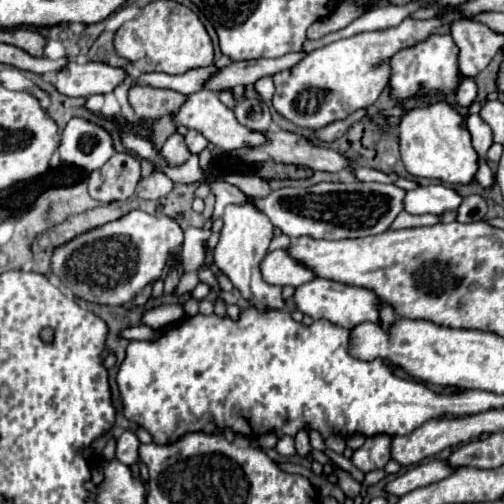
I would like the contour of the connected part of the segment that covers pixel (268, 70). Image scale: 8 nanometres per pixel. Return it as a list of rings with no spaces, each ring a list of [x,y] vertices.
[[[290,52],[290,54],[284,54],[280,58],[270,58],[270,60],[260,58],[260,60],[250,60],[250,62],[232,62],[230,66],[216,70],[204,82],[204,88],[220,92],[220,90],[232,90],[238,84],[248,86],[264,76],[272,76],[280,70],[292,68],[302,58],[304,58],[304,52]]]

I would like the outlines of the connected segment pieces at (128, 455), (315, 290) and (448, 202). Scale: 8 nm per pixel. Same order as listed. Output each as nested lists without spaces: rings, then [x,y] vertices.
[[[124,430],[122,436],[118,438],[118,448],[116,448],[118,460],[128,466],[138,462],[138,446],[140,446],[138,436],[132,430]]]
[[[312,278],[310,282],[298,286],[292,294],[292,300],[294,300],[296,308],[302,314],[310,316],[312,320],[326,318],[342,328],[352,328],[352,326],[362,324],[362,322],[378,322],[380,320],[378,308],[376,308],[380,298],[374,292],[370,292],[366,288],[354,288],[354,286],[340,284],[340,282],[332,282],[326,278]]]
[[[444,184],[418,186],[408,190],[404,196],[404,210],[410,214],[444,214],[448,210],[458,210],[462,198]]]

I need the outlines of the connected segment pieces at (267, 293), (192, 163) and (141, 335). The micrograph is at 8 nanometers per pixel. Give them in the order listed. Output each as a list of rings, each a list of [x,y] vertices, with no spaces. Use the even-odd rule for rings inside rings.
[[[228,204],[222,220],[224,228],[220,232],[220,242],[214,250],[216,266],[232,280],[234,288],[238,288],[242,298],[246,298],[254,308],[258,308],[260,312],[282,310],[285,306],[282,300],[282,288],[266,284],[258,270],[258,264],[266,256],[268,244],[272,240],[272,228],[274,228],[272,222],[262,212],[256,212],[252,204]]]
[[[192,154],[190,160],[188,160],[186,164],[174,168],[174,178],[176,178],[178,182],[184,182],[184,184],[188,184],[188,182],[196,182],[196,180],[202,182],[204,176],[206,176],[206,174],[204,174],[202,168],[198,166],[198,156],[196,156],[196,154]]]
[[[132,326],[132,328],[124,330],[122,336],[128,340],[156,340],[160,336],[160,330],[152,330],[152,328],[144,328],[144,326]]]

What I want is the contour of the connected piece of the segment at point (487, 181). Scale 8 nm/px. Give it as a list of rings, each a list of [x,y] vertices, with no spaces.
[[[484,158],[480,160],[480,170],[478,170],[478,174],[476,174],[476,180],[478,180],[478,184],[480,184],[482,188],[486,188],[486,190],[494,186],[494,174],[490,172],[490,168],[488,168],[488,164],[486,164]]]

